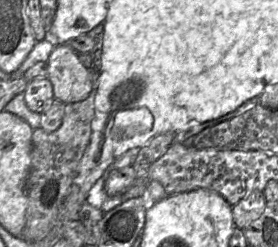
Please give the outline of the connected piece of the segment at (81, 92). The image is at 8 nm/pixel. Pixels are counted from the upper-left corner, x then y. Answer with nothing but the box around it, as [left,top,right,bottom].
[47,43,94,103]

